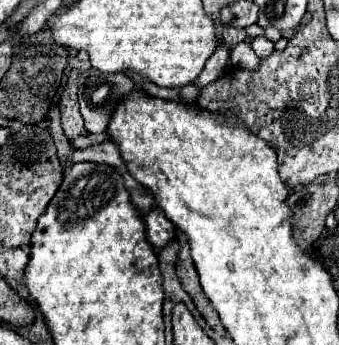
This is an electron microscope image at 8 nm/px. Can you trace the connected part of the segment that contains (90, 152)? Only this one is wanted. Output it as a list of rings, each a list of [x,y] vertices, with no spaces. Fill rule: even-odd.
[[[104,141],[100,145],[94,147],[86,147],[86,149],[72,149],[72,153],[68,155],[70,163],[76,161],[96,161],[96,163],[108,163],[112,167],[124,165],[118,147],[112,141]]]

